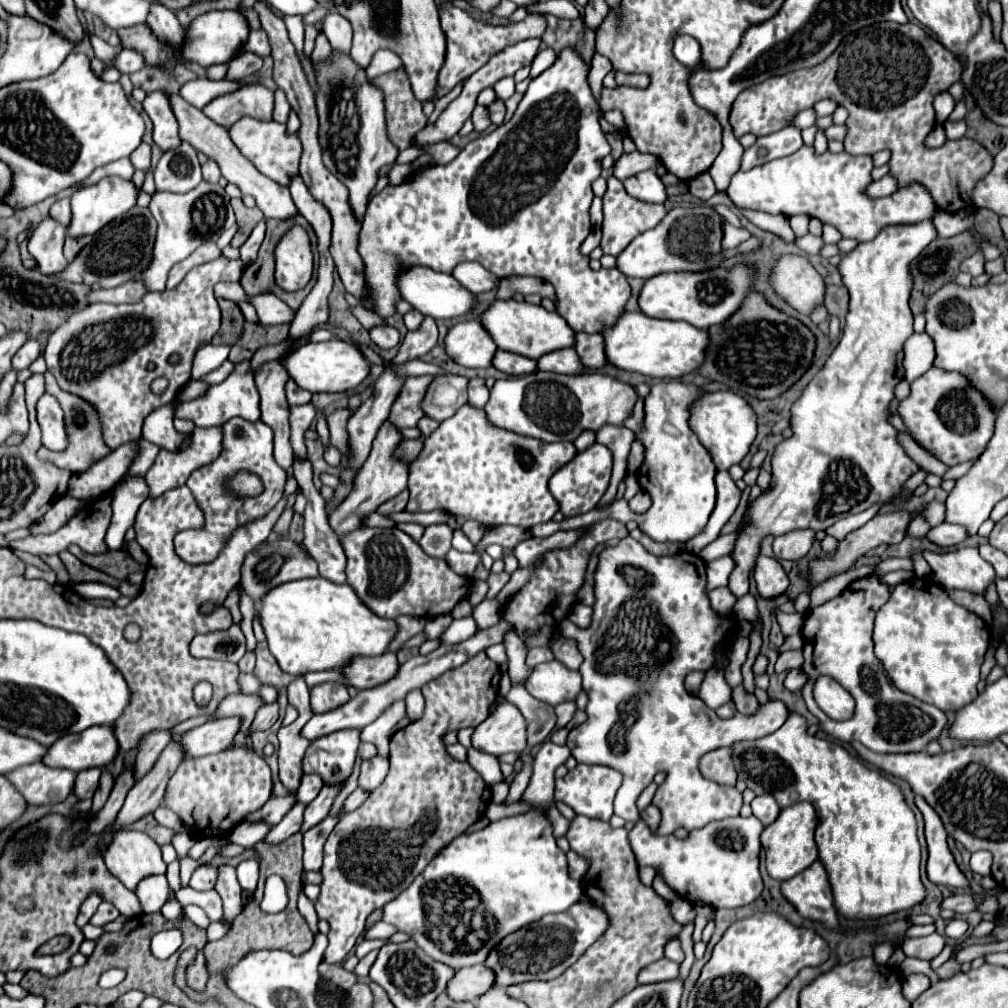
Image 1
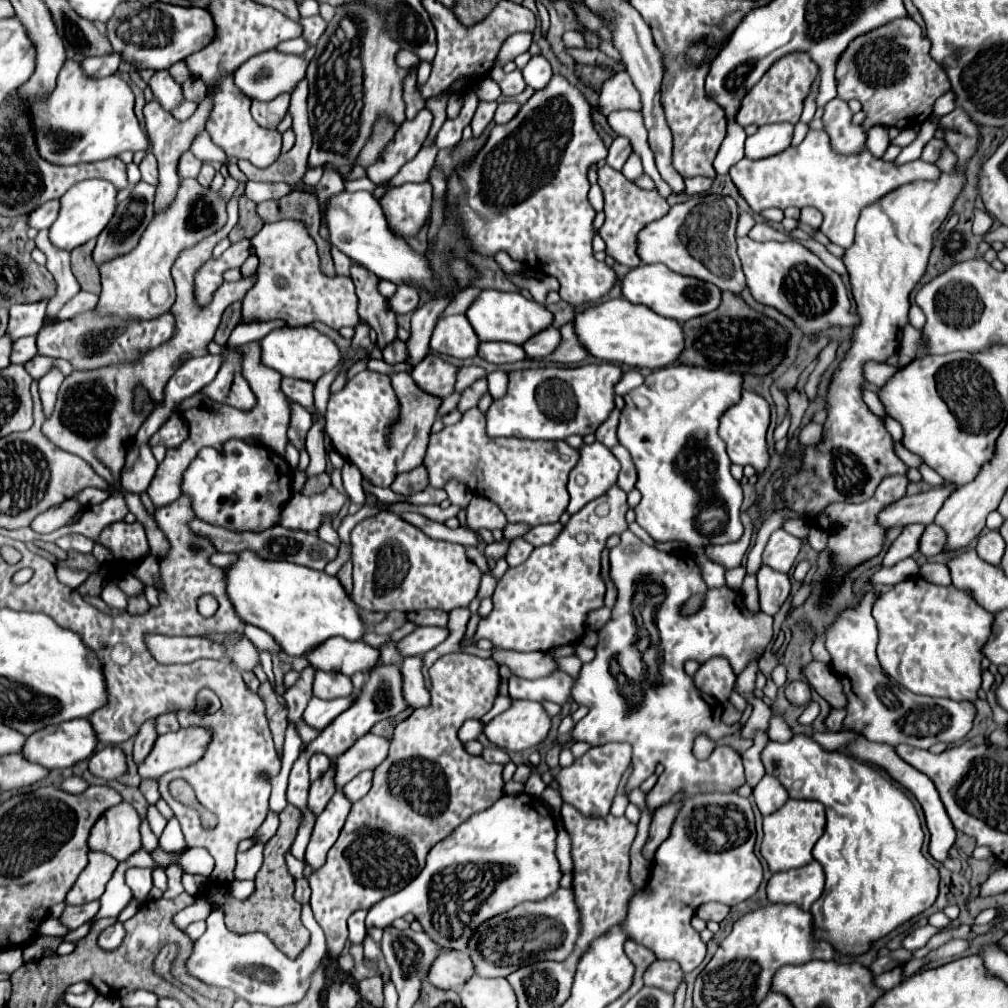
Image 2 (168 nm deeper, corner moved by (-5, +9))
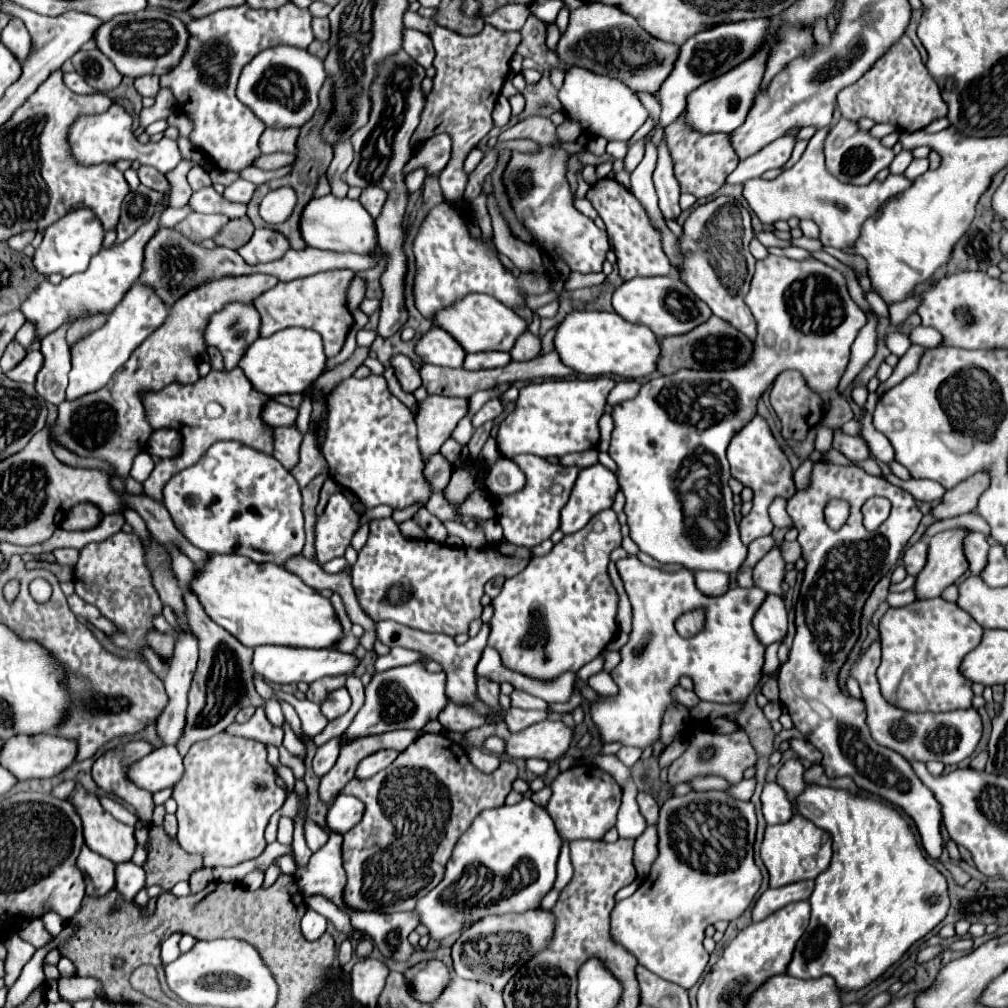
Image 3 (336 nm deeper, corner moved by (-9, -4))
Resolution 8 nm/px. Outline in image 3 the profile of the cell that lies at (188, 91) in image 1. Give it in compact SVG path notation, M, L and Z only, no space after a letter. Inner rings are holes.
M293 46L269 48L255 56L240 75L236 94L243 104L247 104L255 116L271 128L303 126L317 108L317 92L323 86L327 74L323 72L323 60L309 54L307 50Z

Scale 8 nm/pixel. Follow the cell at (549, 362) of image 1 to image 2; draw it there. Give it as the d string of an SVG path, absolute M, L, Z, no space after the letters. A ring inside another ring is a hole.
M547 327L543 331L539 331L539 335L533 335L531 339L527 339L527 343L523 343L523 351L527 357L545 357L551 355L559 345L559 331L555 327Z

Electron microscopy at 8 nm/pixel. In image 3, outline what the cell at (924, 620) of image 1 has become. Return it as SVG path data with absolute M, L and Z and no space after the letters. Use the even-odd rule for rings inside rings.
M931 598L903 608L889 608L879 622L879 636L883 660L877 668L877 678L883 696L891 704L909 712L951 712L973 706L973 682L961 674L959 666L981 644L983 626L955 602Z

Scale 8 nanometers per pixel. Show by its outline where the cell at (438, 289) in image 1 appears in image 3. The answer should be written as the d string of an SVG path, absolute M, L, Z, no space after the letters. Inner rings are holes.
M327 194L323 198L313 198L301 216L301 234L307 246L331 252L353 252L361 256L375 256L377 254L377 228L373 216L363 208L359 200L351 198L337 198Z

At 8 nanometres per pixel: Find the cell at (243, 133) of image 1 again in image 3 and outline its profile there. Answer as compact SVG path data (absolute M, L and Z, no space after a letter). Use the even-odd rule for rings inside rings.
M291 2L277 10L253 10L243 4L197 18L187 24L187 30L191 36L187 56L183 56L179 66L161 76L161 86L169 86L173 90L177 104L195 124L191 142L205 152L217 168L231 172L251 168L261 156L259 136L265 130L265 124L259 122L243 102L239 102L235 94L239 74L245 64L267 48L307 48L313 42L311 14Z

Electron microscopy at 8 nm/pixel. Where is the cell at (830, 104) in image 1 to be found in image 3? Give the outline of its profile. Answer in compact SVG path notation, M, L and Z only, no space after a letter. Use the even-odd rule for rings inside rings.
M841 118L837 124L829 128L829 134L825 138L825 158L827 158L827 170L841 182L849 184L867 184L875 178L875 174L883 168L887 168L895 154L891 148L885 148L877 138L873 138L867 130L861 130L857 122Z

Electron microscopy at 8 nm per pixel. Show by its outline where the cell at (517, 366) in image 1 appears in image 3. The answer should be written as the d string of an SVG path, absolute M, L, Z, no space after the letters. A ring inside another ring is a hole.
M479 352L465 356L467 370L489 370L489 368L503 368L511 362L507 352Z

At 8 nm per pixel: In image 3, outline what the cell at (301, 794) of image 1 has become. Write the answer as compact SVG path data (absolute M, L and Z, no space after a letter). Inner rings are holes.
M333 738L327 744L323 744L321 748L317 748L317 754L313 758L313 772L319 778L323 778L333 768L337 756L339 756L339 738Z

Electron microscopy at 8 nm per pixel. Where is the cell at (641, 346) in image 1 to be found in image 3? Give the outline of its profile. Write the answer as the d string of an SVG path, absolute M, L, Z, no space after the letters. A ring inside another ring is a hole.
M571 312L557 328L555 350L563 358L563 364L585 376L621 376L621 378L643 378L657 370L661 356L659 338L651 328L643 324L631 324L615 312Z

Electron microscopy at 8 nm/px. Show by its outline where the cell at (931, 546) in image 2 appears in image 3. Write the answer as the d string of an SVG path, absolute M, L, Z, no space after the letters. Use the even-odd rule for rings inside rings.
M919 540L917 544L913 544L911 548L907 548L905 550L905 566L907 566L907 574L913 574L913 576L917 576L923 568L925 568L925 564L927 564L927 542L923 542L923 540Z

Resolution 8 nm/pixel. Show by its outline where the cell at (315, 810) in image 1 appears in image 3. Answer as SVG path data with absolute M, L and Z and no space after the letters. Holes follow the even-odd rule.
M379 750L377 754L371 754L367 758L363 758L359 764L357 764L357 770L355 770L355 778L357 780L367 780L371 776L375 776L379 770L385 770L395 758L397 758L397 750Z

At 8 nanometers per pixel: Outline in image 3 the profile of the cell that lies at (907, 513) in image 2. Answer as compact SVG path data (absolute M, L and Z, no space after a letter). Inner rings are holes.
M985 472L947 490L943 500L935 508L931 508L931 514L935 516L935 520L945 520L945 518L955 518L955 516L967 514L967 512L975 510L979 492L983 492L983 488L987 488Z

